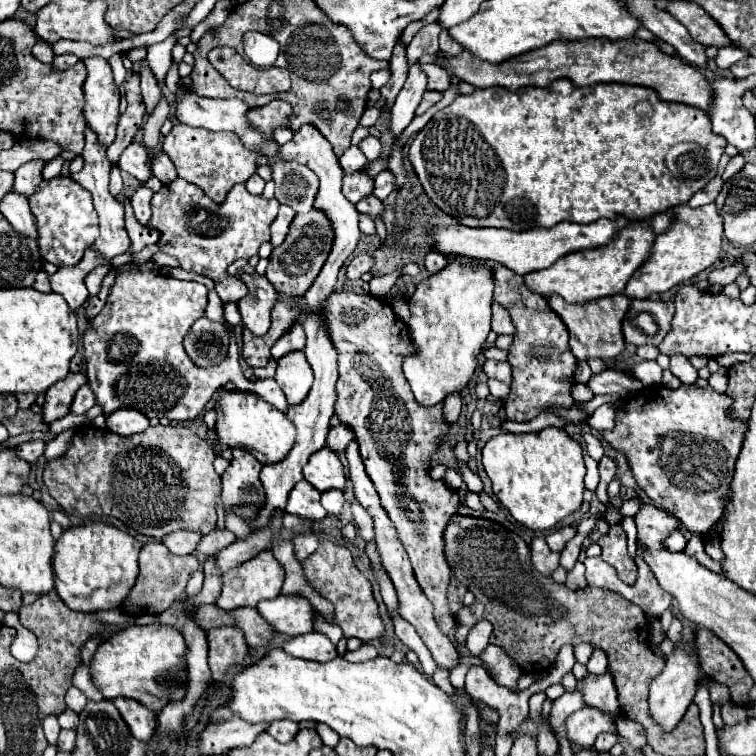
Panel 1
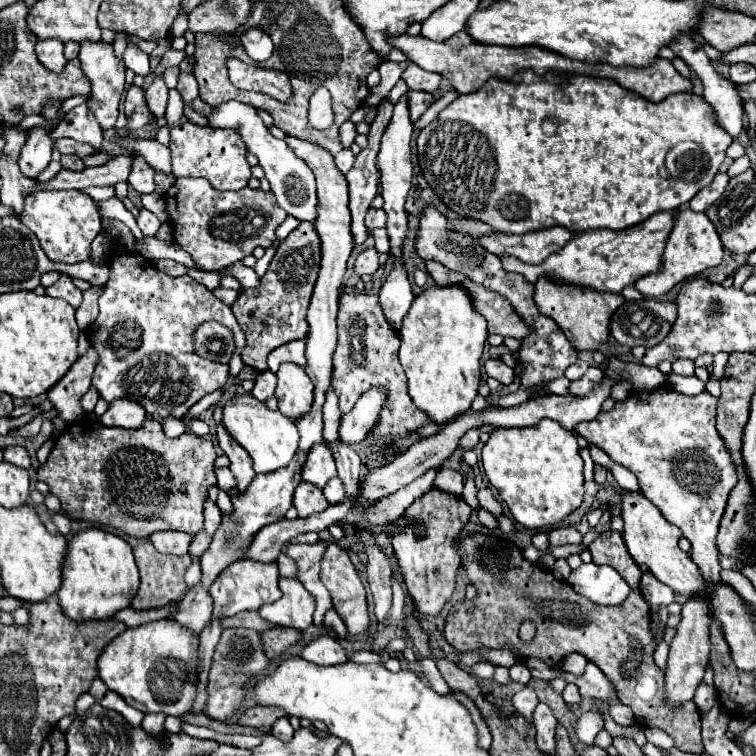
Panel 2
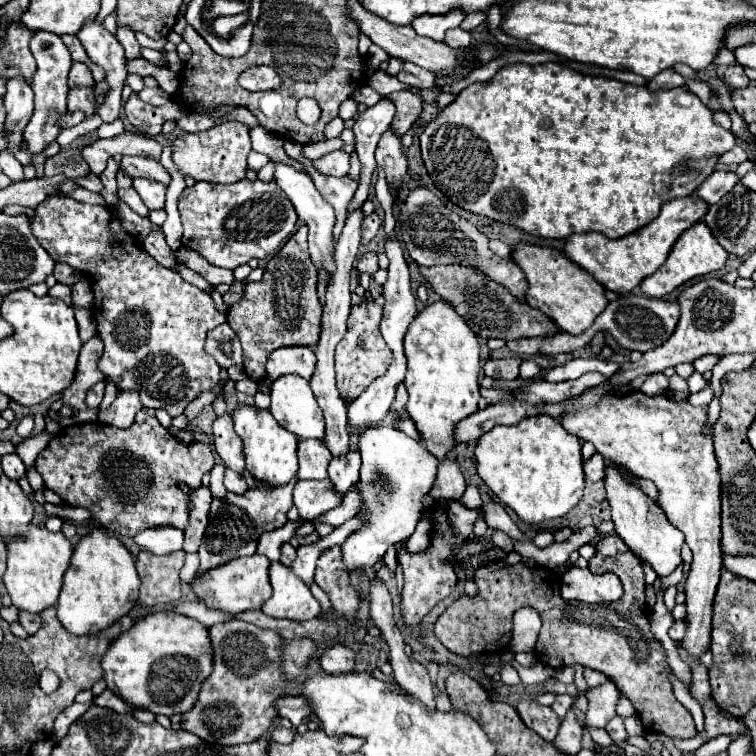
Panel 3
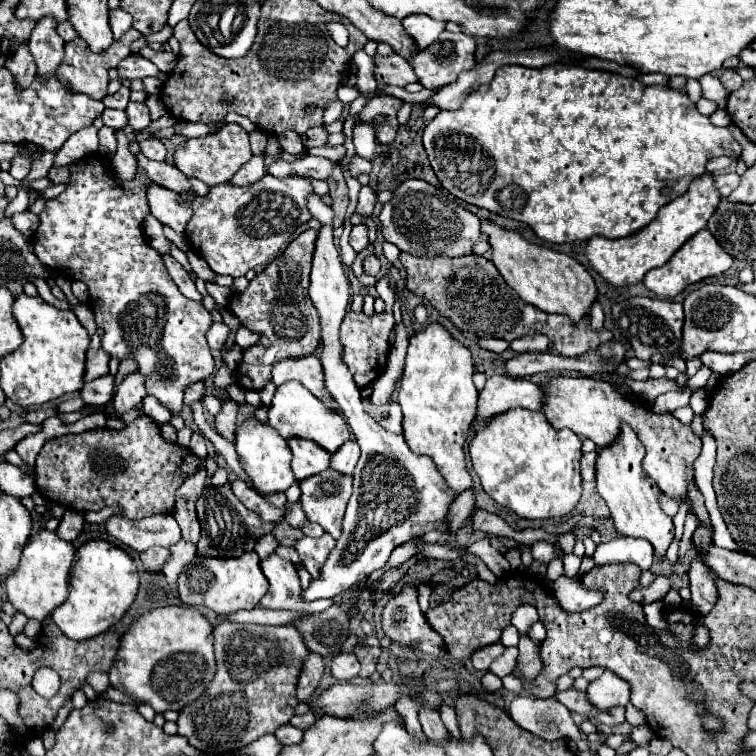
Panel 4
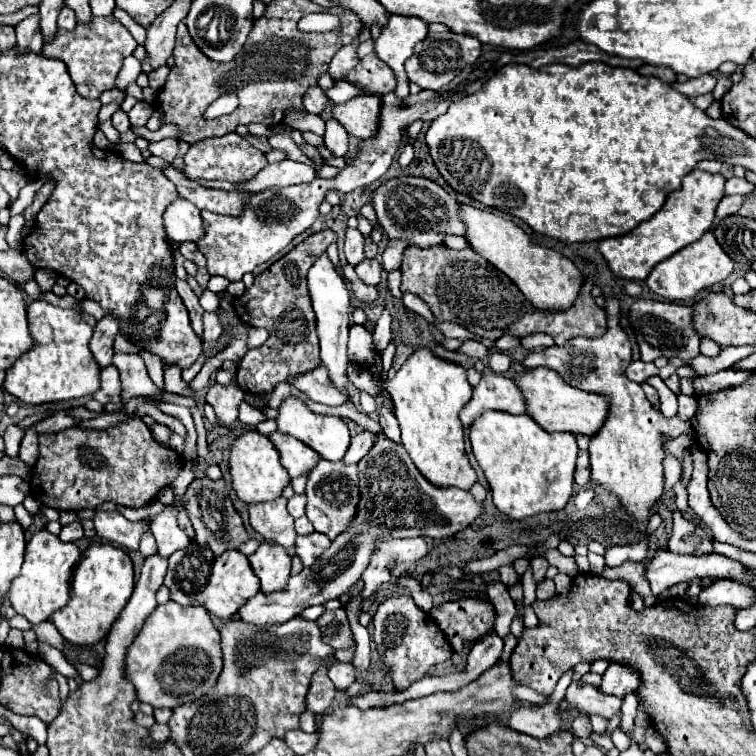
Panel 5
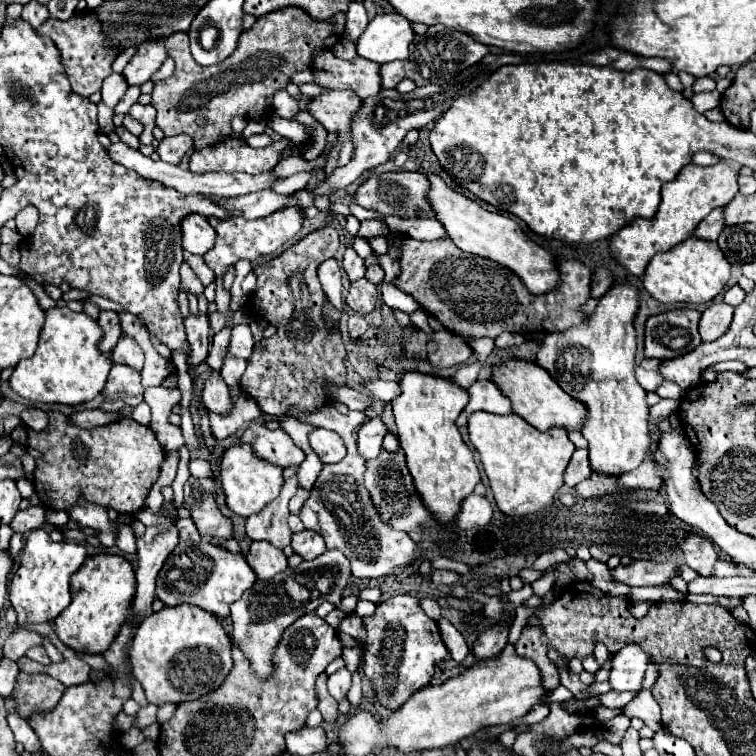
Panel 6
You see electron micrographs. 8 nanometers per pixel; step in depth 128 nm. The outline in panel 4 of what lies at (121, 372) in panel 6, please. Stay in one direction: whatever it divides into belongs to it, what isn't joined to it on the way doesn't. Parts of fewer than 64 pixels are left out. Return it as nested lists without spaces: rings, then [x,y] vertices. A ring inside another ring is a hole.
[[[106,374],[106,376],[100,376],[92,382],[86,382],[80,396],[84,398],[84,402],[88,406],[104,406],[112,400],[114,396],[114,376],[112,374]]]

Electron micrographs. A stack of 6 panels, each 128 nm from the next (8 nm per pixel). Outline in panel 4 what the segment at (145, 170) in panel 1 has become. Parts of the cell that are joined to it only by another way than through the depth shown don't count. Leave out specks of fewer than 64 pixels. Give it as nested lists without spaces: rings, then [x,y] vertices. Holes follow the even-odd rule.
[[[152,184],[152,188],[148,190],[148,202],[150,202],[152,216],[160,224],[172,228],[178,234],[186,230],[186,224],[192,218],[192,208],[180,198],[180,194],[168,192],[166,188]]]

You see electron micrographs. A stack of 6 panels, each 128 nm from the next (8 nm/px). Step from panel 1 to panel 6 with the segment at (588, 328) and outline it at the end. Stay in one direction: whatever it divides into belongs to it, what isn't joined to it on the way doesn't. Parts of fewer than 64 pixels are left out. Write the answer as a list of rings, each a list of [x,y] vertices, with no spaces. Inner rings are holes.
[[[426,172],[426,178],[430,182],[428,202],[434,212],[434,218],[444,226],[450,240],[462,250],[476,256],[490,258],[498,264],[504,264],[506,268],[512,268],[532,292],[548,292],[552,284],[556,284],[556,268],[552,268],[554,256],[550,256],[542,246],[532,242],[522,228],[508,216],[490,212],[482,208],[474,198],[468,198],[460,192],[454,192],[438,174]]]

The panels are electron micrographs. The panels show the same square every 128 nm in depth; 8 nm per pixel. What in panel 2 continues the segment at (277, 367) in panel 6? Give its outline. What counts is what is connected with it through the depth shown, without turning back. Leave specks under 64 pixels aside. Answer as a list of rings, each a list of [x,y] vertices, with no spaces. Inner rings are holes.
[[[300,222],[294,232],[278,246],[268,272],[262,276],[256,288],[244,288],[238,300],[232,304],[232,312],[246,336],[246,346],[242,350],[242,360],[246,366],[264,372],[266,356],[292,340],[302,340],[308,336],[306,310],[310,304],[312,288],[316,284],[320,270],[320,244],[314,224]]]

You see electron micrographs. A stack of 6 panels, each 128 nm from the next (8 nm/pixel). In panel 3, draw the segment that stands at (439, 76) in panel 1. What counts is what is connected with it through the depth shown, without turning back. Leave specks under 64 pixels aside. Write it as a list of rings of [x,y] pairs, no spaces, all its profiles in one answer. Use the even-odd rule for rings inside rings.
[[[404,62],[402,68],[400,68],[400,72],[396,74],[396,78],[398,78],[400,82],[404,82],[404,84],[416,88],[416,90],[432,88],[434,82],[436,82],[434,72],[428,72],[428,70],[420,68],[420,66],[412,64],[412,62]]]

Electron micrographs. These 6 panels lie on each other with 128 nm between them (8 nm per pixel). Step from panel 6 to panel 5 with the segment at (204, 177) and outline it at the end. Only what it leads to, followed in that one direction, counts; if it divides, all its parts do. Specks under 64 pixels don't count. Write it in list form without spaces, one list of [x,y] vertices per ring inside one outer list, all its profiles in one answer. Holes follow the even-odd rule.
[[[284,160],[278,164],[268,164],[266,168],[262,168],[254,178],[238,182],[236,186],[242,188],[244,192],[262,192],[268,188],[284,188],[284,186],[292,186],[292,184],[304,184],[308,180],[314,180],[316,170],[300,164],[300,162],[292,162],[292,160]]]

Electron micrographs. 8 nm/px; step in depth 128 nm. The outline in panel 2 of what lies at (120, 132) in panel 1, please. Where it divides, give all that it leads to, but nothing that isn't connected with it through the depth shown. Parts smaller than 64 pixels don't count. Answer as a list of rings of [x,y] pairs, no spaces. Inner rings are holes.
[[[130,86],[130,90],[126,92],[126,100],[124,100],[124,114],[128,120],[128,128],[126,130],[136,130],[142,128],[144,124],[148,124],[152,120],[152,112],[144,100],[144,90],[138,86]]]

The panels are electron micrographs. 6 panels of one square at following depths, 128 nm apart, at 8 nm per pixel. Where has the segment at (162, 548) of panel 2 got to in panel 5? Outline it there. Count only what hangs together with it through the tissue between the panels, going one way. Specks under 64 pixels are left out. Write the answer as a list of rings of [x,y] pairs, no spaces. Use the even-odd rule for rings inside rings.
[[[96,510],[92,522],[94,522],[96,534],[100,538],[120,544],[130,550],[138,550],[142,532],[150,530],[150,522],[146,522],[146,524],[144,522],[128,522],[122,514],[106,512],[106,510]]]

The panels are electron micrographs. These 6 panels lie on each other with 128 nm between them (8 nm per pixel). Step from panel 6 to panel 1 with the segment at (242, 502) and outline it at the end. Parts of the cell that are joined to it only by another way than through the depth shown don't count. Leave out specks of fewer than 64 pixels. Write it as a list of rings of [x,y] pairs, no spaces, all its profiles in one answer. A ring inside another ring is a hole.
[[[236,390],[224,392],[216,402],[216,414],[216,436],[220,444],[228,448],[238,446],[248,450],[260,464],[276,464],[278,460],[284,460],[296,442],[296,428],[290,418],[256,394]]]

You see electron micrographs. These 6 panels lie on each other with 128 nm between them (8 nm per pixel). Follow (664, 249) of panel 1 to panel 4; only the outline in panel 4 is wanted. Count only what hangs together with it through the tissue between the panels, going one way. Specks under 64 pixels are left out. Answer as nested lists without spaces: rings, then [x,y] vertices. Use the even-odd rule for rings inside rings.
[[[700,230],[664,266],[650,270],[646,274],[646,278],[644,278],[644,284],[656,296],[662,296],[662,298],[670,296],[672,298],[672,296],[678,296],[690,284],[696,284],[696,282],[700,282],[704,278],[712,278],[712,276],[724,274],[732,266],[732,262],[734,262],[734,258],[724,248],[720,248],[720,244],[716,244],[716,238],[708,230]]]

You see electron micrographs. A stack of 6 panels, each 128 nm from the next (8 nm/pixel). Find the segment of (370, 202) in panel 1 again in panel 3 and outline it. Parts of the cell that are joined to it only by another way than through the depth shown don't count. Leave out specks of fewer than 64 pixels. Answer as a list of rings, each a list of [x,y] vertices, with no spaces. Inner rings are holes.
[[[376,214],[366,216],[366,218],[364,218],[364,222],[362,222],[362,228],[360,228],[360,234],[362,234],[362,244],[368,244],[368,242],[376,236],[378,228],[380,228],[380,218],[378,218]]]

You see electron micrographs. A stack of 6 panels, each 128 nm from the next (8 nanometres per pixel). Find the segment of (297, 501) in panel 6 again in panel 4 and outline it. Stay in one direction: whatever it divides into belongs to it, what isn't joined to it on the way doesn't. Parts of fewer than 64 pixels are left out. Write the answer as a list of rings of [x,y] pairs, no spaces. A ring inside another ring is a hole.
[[[300,502],[290,504],[290,506],[288,506],[288,512],[286,512],[286,522],[288,522],[290,526],[294,526],[294,528],[300,528],[300,524],[302,524],[304,520],[306,520],[306,516],[304,516],[304,512],[302,512]]]

